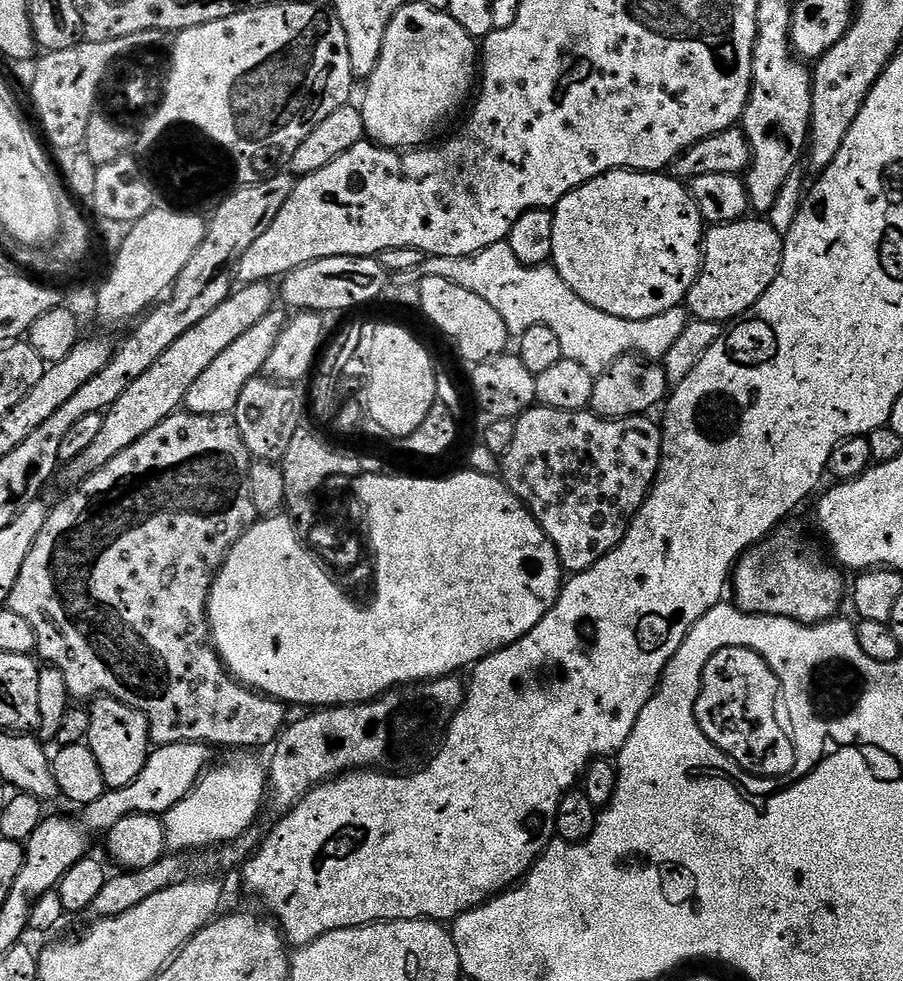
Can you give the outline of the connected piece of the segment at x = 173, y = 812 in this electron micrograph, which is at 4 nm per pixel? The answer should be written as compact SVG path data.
M240 754L236 764L225 768L213 767L204 773L202 779L178 806L165 812L162 819L168 848L180 854L191 853L191 848L208 850L211 844L223 846L244 835L253 827L260 803L266 800L266 768L256 764L255 755Z

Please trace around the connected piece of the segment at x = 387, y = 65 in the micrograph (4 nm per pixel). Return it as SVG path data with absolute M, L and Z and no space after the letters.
M406 2L394 14L394 18L390 22L390 26L386 30L386 38L382 42L382 58L378 62L378 66L374 70L374 74L367 77L366 84L368 89L364 92L364 104L360 108L360 113L364 119L364 130L369 141L382 144L386 148L394 148L397 150L407 150L410 148L419 148L427 145L428 140L432 136L432 131L467 98L471 97L474 92L474 85L478 80L478 44L472 39L470 34L466 34L466 30L462 30L462 26L458 26L458 22L454 22L454 18L450 18L447 12L439 12L438 10L430 10L430 6L426 6L422 2Z

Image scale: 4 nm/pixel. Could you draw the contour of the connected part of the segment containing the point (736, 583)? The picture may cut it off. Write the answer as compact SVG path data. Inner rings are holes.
M788 527L777 528L771 536L761 540L755 548L748 549L740 557L730 580L731 591L736 591L734 603L741 612L755 616L781 616L797 620L799 624L823 624L833 619L839 613L836 611L846 604L845 573L827 555L824 557L802 533Z

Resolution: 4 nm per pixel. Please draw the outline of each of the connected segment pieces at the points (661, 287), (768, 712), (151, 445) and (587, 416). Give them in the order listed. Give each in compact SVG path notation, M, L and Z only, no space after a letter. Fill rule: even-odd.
M631 170L607 172L605 176L594 178L575 188L570 194L566 194L566 198L562 198L556 204L552 217L554 218L554 246L552 247L551 267L555 268L557 274L568 283L570 290L574 290L574 294L578 294L578 298L590 302L590 306L594 306L606 314L614 314L614 318L645 320L646 318L654 318L658 314L666 314L666 310L681 307L687 301L694 282L700 276L700 265L704 262L706 225L691 191L671 174Z
M727 647L720 650L706 664L703 688L695 704L696 721L710 742L731 757L733 763L755 776L785 776L793 769L796 748L791 735L778 720L776 706L780 704L780 683L768 663L756 651L746 647Z
M178 410L173 416L167 416L161 424L154 426L154 430L150 430L150 434L138 438L138 442L134 442L134 446L122 450L122 454L118 454L118 458L114 458L104 468L98 469L93 476L89 476L75 490L69 491L72 493L57 508L53 507L49 511L46 522L38 534L38 538L34 542L30 554L26 554L26 562L22 562L22 570L18 574L18 582L14 582L14 590L8 595L7 607L12 608L14 614L26 618L26 622L30 622L30 626L34 626L36 652L38 653L39 659L41 661L44 659L43 663L45 665L62 670L62 678L66 678L69 697L76 699L77 696L80 699L77 701L84 702L84 699L87 701L89 698L106 695L113 696L118 702L126 702L130 706L134 706L137 710L146 713L148 716L148 729L152 735L151 743L153 745L159 746L161 744L190 742L191 744L207 744L209 746L221 744L224 748L240 748L236 750L256 750L252 748L264 748L267 744L268 747L275 745L280 733L286 727L286 721L289 719L289 709L281 701L274 699L272 696L265 696L264 693L255 691L249 688L248 685L240 683L239 679L229 669L225 668L224 661L221 660L220 655L216 652L216 645L212 643L212 630L208 623L208 600L212 597L212 587L216 581L216 576L220 572L221 566L224 564L224 559L227 558L228 551L242 539L245 532L258 519L258 513L254 506L254 494L250 494L250 470L252 469L253 463L252 456L246 450L246 442L242 442L242 434L238 430L235 419L231 415L207 416L206 414L194 414L187 410Z
M533 406L527 408L521 416L516 417L516 429L514 430L514 442L510 442L510 450L502 458L502 479L508 487L527 506L530 514L542 526L542 530L554 542L554 546L560 555L560 566L565 573L575 574L585 572L594 562L598 562L610 550L614 550L622 542L628 527L632 525L632 519L638 514L638 510L644 505L644 500L656 483L656 475L660 472L660 459L664 457L664 434L659 423L656 424L647 415L627 416L625 420L607 420L604 416L597 416L591 410L583 412L571 412L570 410L554 410Z

